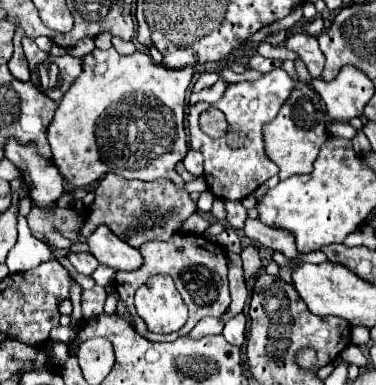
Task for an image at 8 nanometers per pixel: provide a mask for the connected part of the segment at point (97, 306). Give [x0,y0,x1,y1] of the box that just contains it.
[81,285,107,319]

